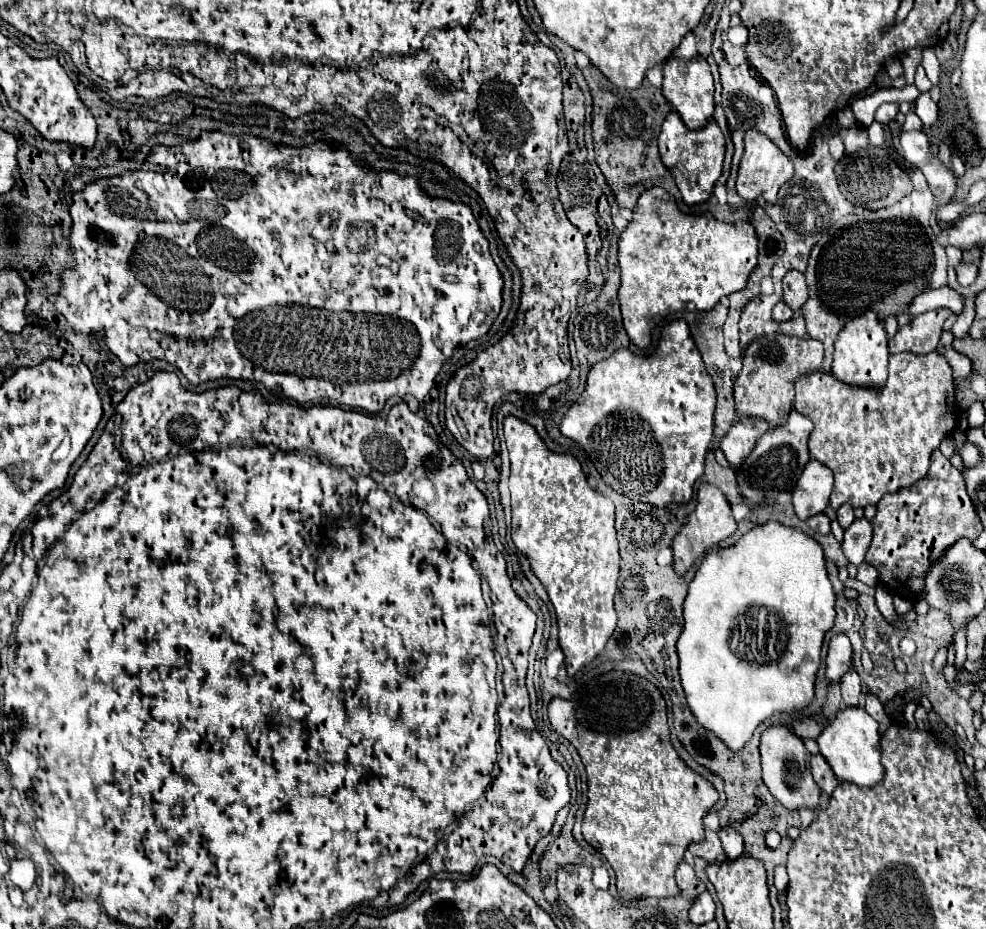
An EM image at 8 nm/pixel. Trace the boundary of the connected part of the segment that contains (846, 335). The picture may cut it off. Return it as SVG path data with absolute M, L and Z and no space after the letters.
M867 310L861 316L851 318L839 332L835 340L831 372L847 384L883 386L883 382L887 380L887 362L889 362L889 350L883 322L877 318L877 312Z

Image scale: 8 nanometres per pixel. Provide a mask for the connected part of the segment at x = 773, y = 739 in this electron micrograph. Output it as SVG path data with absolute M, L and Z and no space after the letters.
M773 724L761 734L761 768L763 768L763 782L769 792L789 810L799 808L817 808L821 790L815 786L815 780L809 772L809 752L803 746L803 740L791 732L791 728L783 724Z

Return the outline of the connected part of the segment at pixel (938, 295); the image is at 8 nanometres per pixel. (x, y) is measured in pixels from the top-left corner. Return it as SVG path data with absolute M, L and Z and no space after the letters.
M943 286L939 290L927 290L923 294L919 294L911 306L909 306L909 314L917 316L921 312L927 310L935 310L935 308L949 308L951 312L959 314L963 308L963 296L959 296L955 290L951 290L949 286Z

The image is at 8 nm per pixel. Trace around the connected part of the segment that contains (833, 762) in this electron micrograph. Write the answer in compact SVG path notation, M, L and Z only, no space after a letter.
M851 706L839 710L823 732L817 736L819 754L829 762L831 770L839 780L855 782L857 786L873 786L883 780L883 766L881 766L881 734L879 724L865 712L861 706Z

